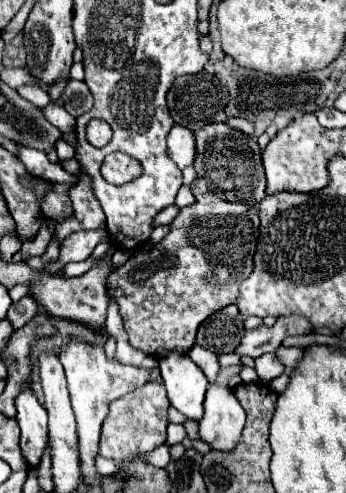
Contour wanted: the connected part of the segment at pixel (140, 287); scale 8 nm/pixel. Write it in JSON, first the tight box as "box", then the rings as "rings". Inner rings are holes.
{"box":[107,122,270,360],"rings":[[[225,122],[207,124],[195,132],[197,154],[193,166],[197,176],[191,184],[195,202],[181,208],[177,218],[171,222],[169,234],[155,246],[159,250],[147,250],[131,256],[109,276],[107,286],[119,302],[123,326],[133,348],[151,354],[157,360],[169,352],[187,354],[193,348],[197,326],[223,306],[235,302],[239,284],[251,274],[253,268],[253,254],[259,236],[259,202],[267,196],[261,149],[264,150],[270,140],[267,133],[255,138],[231,128]]]}

